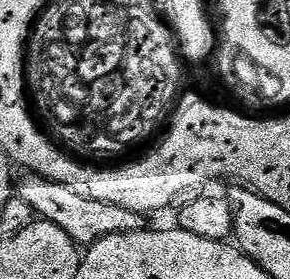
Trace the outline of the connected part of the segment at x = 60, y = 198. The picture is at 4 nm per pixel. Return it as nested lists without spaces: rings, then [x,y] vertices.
[[[28,173],[23,177],[27,178],[21,179],[20,182],[18,179],[17,182],[17,197],[33,207],[42,221],[57,224],[57,228],[61,228],[61,232],[65,232],[65,236],[69,236],[69,240],[73,240],[80,248],[89,247],[97,240],[105,240],[105,236],[148,229],[148,215],[117,208],[117,204],[105,204],[105,200],[81,196],[81,192],[43,178],[40,174]]]

